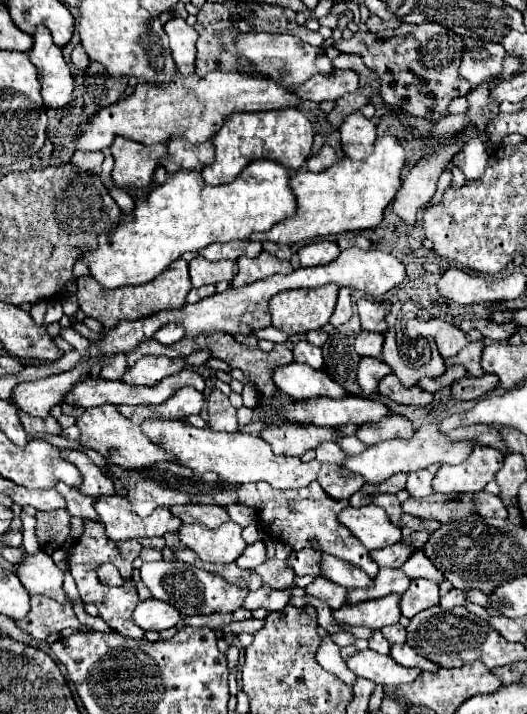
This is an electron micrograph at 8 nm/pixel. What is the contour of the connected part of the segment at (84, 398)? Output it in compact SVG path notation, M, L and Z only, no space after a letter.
M182 369L180 373L174 373L170 377L166 377L164 381L160 381L158 385L154 387L136 387L136 385L126 385L122 381L106 381L106 379L98 379L98 377L90 377L90 381L82 381L82 385L76 385L68 395L66 395L66 403L70 405L78 405L78 407L98 407L98 405L106 405L106 403L112 403L112 405L140 405L140 403L152 403L152 405L158 405L162 401L166 401L168 397L172 397L178 389L182 387L194 387L196 391L204 391L204 379L202 375L198 375L196 371L188 371L188 369Z

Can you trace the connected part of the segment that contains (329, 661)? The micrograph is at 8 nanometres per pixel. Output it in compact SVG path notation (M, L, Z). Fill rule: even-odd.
M328 635L324 637L324 641L322 641L322 645L320 645L318 653L316 653L316 659L318 659L318 663L320 663L326 671L334 673L334 675L336 675L338 679L342 679L344 683L354 685L356 675L346 667L344 659L340 657L340 647L338 647Z

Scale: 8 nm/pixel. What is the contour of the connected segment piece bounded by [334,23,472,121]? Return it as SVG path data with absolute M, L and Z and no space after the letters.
M434 23L400 25L396 29L382 29L378 33L358 31L352 39L340 39L334 43L342 53L356 53L364 59L364 65L380 79L380 97L404 109L410 115L438 121L448 115L452 99L466 95L472 87L458 75L458 67L464 53L462 37L446 33L444 27Z

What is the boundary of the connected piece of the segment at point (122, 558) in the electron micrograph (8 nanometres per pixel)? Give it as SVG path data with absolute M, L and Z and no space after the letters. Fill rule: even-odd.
M84 519L84 529L86 531L82 533L82 537L70 549L70 571L72 571L72 577L74 577L80 598L84 603L92 603L98 607L100 617L106 621L106 625L112 631L122 633L126 637L142 639L144 631L138 629L130 617L130 613L134 611L134 607L138 605L140 600L136 589L128 585L128 581L132 577L132 563L136 557L140 557L142 545L138 541L106 541L106 537L98 537L98 533L102 533L102 525L98 525L98 521ZM104 563L112 563L118 567L120 575L124 578L123 585L110 587L98 579L96 569Z

